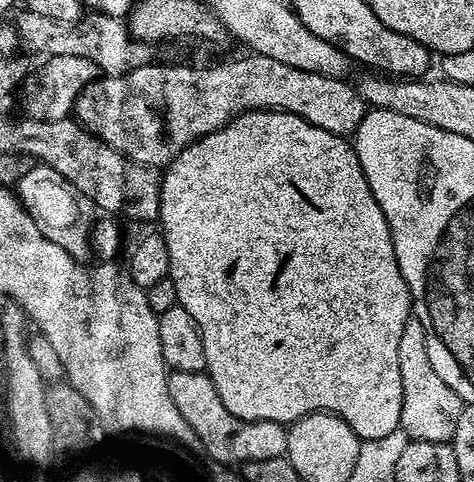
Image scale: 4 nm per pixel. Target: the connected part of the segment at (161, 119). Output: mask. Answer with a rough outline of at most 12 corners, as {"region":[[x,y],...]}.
{"region":[[253,52],[102,76],[77,121],[155,168],[247,110],[353,136],[349,81]]}

